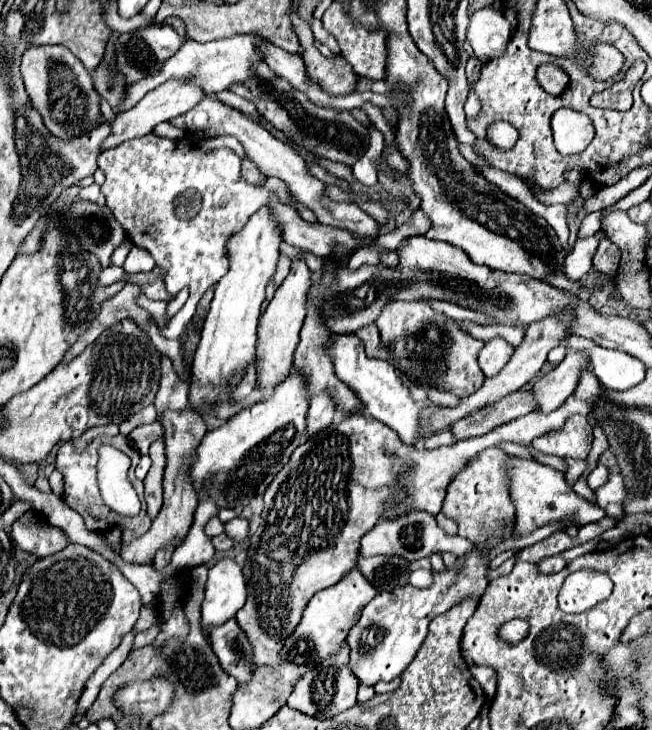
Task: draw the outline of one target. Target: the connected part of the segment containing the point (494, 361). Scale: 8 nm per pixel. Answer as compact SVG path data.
M494 337L488 343L484 343L482 351L478 355L478 363L486 377L496 375L509 361L514 353L514 347L506 343L502 337Z

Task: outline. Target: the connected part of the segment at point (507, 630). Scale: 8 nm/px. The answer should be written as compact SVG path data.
M512 619L500 627L500 639L504 643L520 643L528 635L528 621L524 619Z

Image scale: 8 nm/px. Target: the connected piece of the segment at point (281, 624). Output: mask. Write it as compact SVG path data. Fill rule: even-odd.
M570 395L550 413L538 409L522 419L504 423L482 437L464 439L456 445L432 451L422 449L422 453L404 447L396 431L360 411L346 415L338 425L310 435L296 447L290 463L268 485L260 527L250 537L250 559L246 559L244 565L248 599L236 613L236 621L240 621L240 627L246 631L254 647L256 665L270 669L278 667L280 649L300 623L312 595L334 585L344 571L356 567L360 537L380 521L382 503L396 501L400 503L400 509L414 505L418 511L436 515L456 473L484 449L498 447L504 441L530 445L536 437L562 429L572 415L592 417L594 411L596 399L582 401L576 395ZM388 453L396 455L396 459L390 459ZM410 463L416 463L412 475L398 477L402 469L410 469Z

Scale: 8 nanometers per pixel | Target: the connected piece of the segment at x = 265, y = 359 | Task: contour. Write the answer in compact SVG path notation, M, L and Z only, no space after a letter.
M294 257L290 265L290 275L276 289L274 299L266 307L264 315L260 317L256 359L258 359L258 387L262 389L272 389L292 369L294 351L300 341L300 329L306 317L306 295L308 295L310 283L312 283L312 271L304 263L304 257Z

